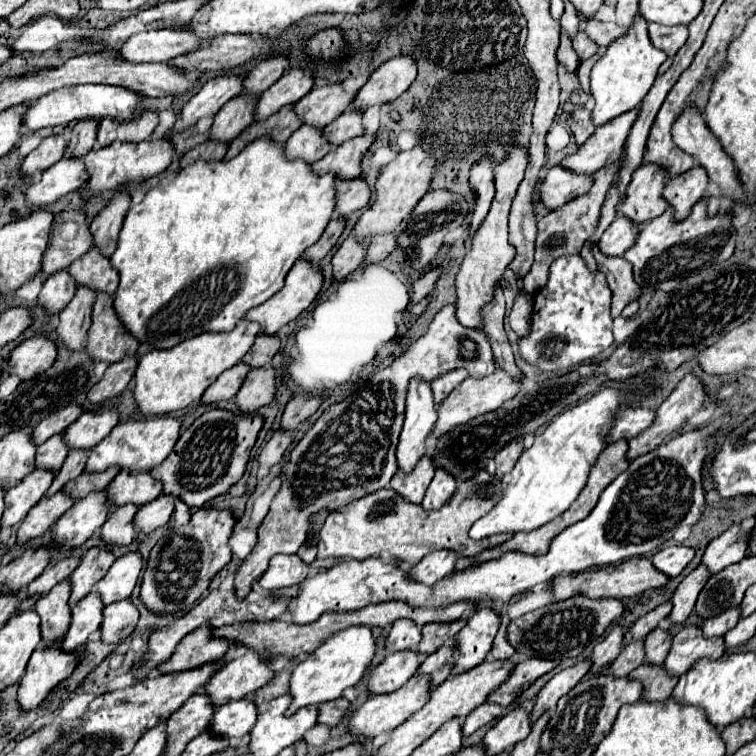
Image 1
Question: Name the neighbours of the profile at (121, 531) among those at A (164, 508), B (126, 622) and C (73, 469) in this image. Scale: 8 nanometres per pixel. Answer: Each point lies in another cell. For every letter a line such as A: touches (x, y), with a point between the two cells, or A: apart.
A: touches (133, 522)
B: apart
C: apart

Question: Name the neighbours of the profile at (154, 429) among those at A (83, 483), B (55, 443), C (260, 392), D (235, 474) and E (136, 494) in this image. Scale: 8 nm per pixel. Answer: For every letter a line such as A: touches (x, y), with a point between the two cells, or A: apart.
A: touches (103, 470)
B: apart
C: apart
D: touches (168, 453)
E: touches (134, 472)

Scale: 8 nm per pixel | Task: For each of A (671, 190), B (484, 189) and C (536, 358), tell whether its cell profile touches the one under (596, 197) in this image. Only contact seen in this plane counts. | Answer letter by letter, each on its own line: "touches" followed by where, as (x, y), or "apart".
A: apart
B: apart
C: touches (550, 267)

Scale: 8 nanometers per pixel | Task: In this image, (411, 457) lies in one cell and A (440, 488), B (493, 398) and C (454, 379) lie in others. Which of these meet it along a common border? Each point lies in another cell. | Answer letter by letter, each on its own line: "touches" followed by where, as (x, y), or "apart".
A: apart
B: touches (436, 419)
C: touches (432, 394)

